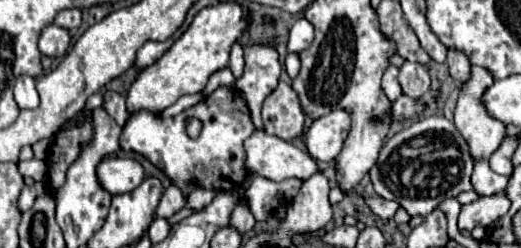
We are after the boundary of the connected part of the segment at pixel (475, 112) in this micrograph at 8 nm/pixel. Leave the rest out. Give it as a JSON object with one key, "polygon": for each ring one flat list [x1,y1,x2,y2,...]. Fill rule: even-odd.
{"polygon":[[473,67,471,79,463,85,459,99,457,99,457,109,455,109,455,127,457,131,465,137,467,145,469,145,469,153,473,159,489,159,491,153,497,149,497,145,501,145,505,133,505,125,501,125,501,121,493,121,493,117,489,117,485,113,485,107,481,105,481,95,483,91,493,83,493,77,481,69,481,67]]}

